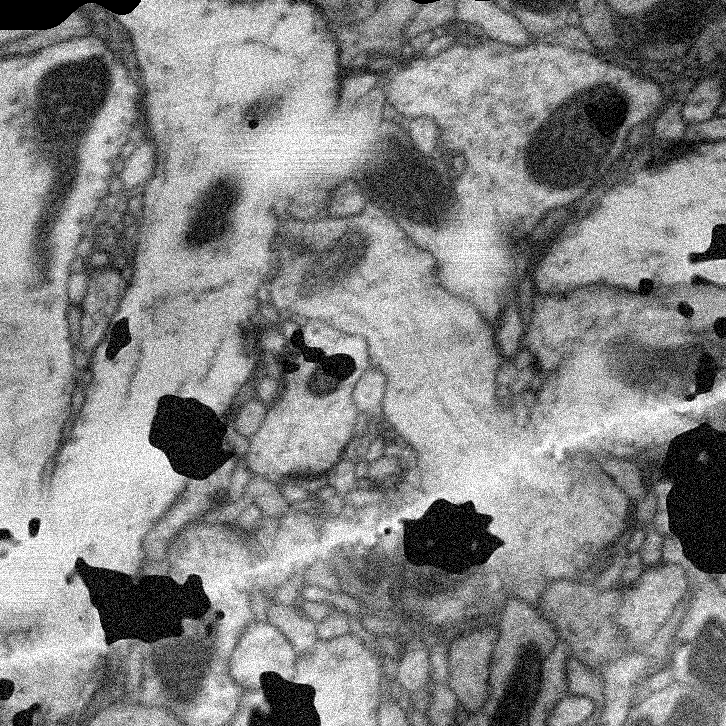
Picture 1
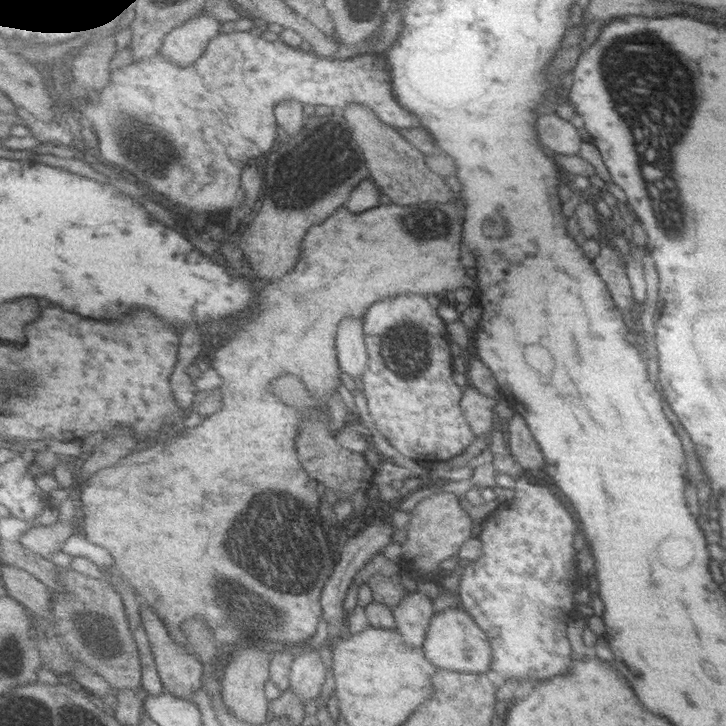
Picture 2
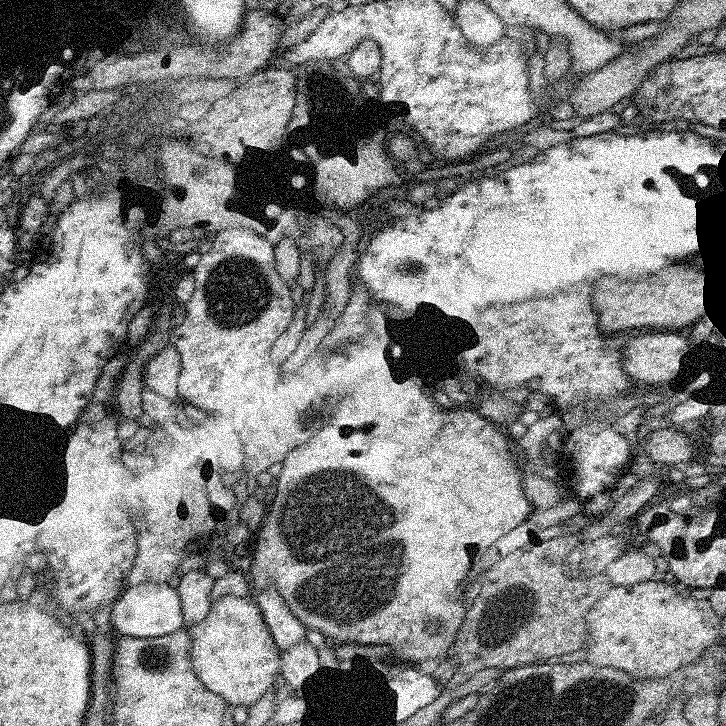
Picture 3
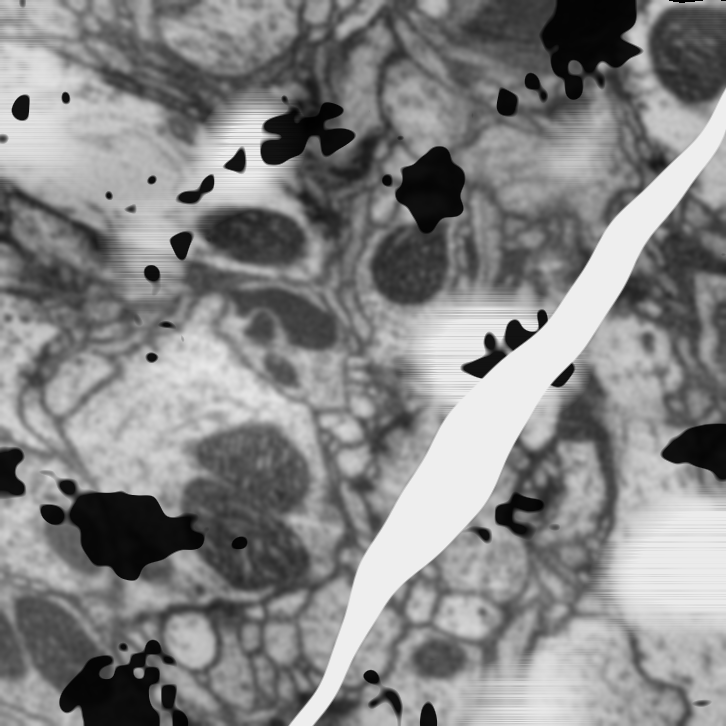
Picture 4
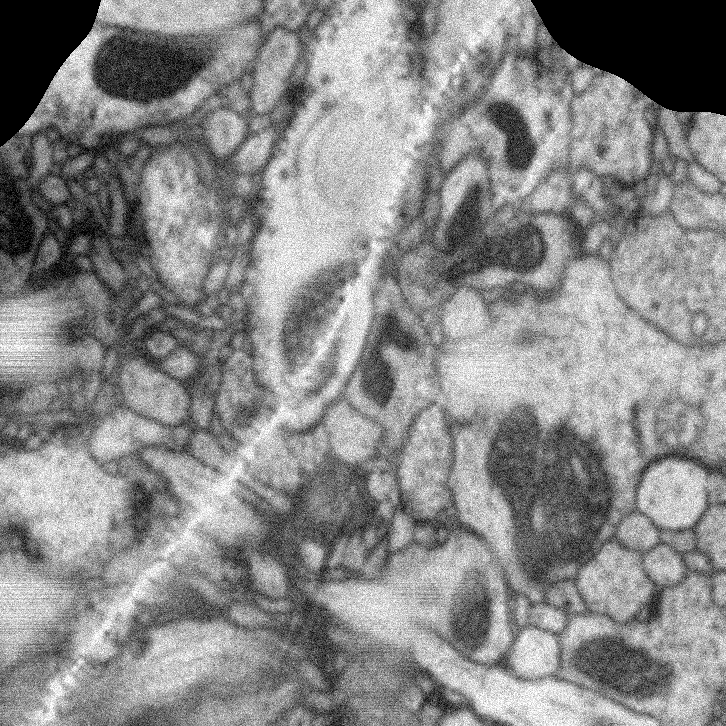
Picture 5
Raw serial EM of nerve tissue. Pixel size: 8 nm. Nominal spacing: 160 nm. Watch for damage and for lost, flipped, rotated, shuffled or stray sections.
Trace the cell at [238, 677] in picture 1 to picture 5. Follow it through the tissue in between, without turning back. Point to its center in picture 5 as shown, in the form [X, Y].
[534, 654]

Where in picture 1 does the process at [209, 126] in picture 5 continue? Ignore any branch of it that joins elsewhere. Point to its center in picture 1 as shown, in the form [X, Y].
[474, 8]

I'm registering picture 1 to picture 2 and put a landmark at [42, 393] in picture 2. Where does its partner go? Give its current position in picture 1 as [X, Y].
[686, 387]

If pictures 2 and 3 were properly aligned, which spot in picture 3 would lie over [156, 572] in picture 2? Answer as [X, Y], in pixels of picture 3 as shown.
[453, 547]

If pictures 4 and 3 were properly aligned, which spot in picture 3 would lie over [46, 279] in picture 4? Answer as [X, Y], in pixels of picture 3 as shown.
[554, 367]

